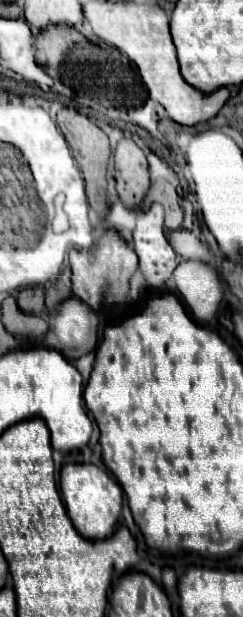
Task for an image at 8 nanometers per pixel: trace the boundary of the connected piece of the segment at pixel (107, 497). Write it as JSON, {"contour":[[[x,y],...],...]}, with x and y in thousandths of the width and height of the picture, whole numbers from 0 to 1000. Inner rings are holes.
{"contour":[[[272,752],[247,768],[247,801],[272,820],[280,840],[296,843],[305,856],[337,872],[379,875],[379,872],[461,869],[502,830],[510,797],[444,765],[428,765],[387,752]]]}

